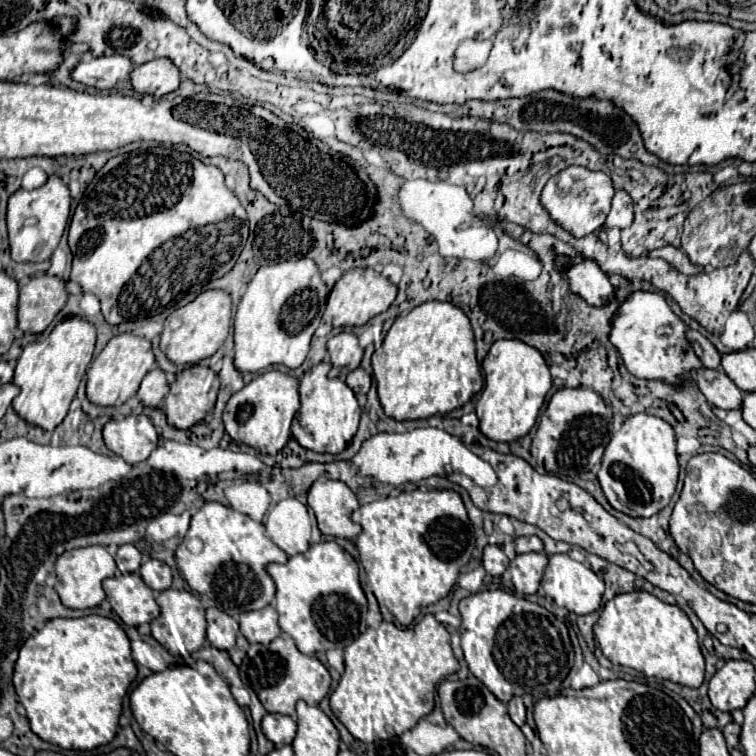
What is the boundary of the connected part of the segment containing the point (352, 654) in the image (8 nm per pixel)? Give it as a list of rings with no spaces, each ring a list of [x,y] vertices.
[[[426,614],[414,628],[398,628],[392,622],[368,628],[344,650],[344,662],[346,672],[330,696],[330,708],[348,732],[364,744],[374,742],[376,736],[388,738],[388,726],[400,736],[428,716],[434,704],[424,704],[422,696],[432,700],[436,684],[460,668],[452,656],[448,630],[432,614]]]

